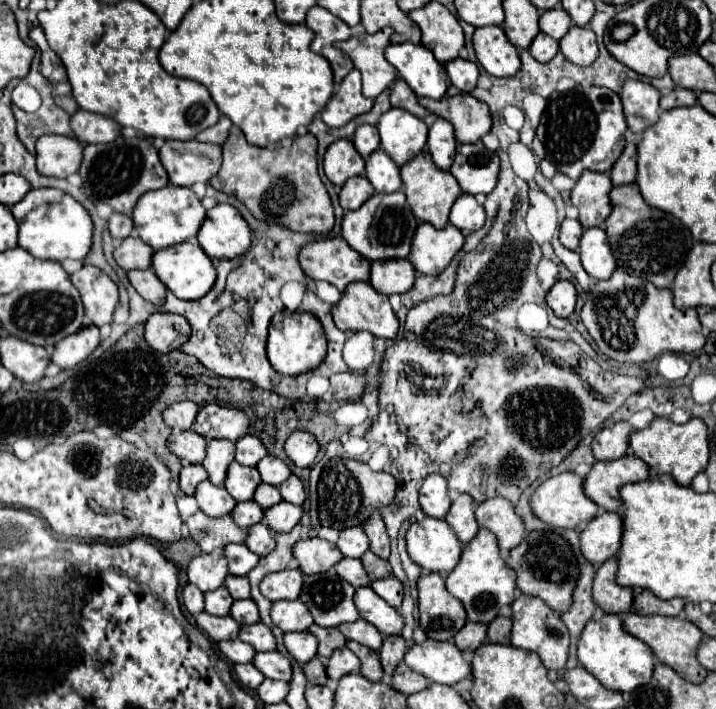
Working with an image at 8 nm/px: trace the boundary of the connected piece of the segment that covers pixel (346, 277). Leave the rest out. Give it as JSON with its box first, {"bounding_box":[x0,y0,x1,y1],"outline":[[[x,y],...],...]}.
{"bounding_box":[300,238,370,292],"outline":[[[320,238],[300,250],[300,266],[310,280],[326,280],[340,292],[350,282],[368,282],[370,262],[342,238]]]}

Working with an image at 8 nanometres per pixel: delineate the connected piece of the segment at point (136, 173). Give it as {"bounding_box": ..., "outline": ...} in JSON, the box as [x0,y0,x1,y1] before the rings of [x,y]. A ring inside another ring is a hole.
{"bounding_box":[78,136,168,216],"outline":[[[118,136],[112,144],[88,144],[78,172],[84,180],[82,188],[88,198],[94,202],[106,202],[116,212],[128,216],[132,214],[142,194],[164,188],[168,184],[168,174],[158,158],[158,150],[150,144],[148,138]]]}

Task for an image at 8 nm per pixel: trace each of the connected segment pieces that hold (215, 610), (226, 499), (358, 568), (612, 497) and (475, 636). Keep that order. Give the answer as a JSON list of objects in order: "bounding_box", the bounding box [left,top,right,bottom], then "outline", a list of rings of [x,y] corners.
[{"bounding_box":[204,586,234,616],"outline":[[[220,586],[220,588],[204,594],[204,612],[212,614],[212,616],[228,616],[232,602],[234,600],[232,600],[230,592],[224,586]]]},{"bounding_box":[194,480,236,516],"outline":[[[208,480],[198,484],[194,498],[198,502],[198,508],[208,516],[226,516],[236,506],[236,500],[232,500],[232,496],[228,496],[222,486],[214,486]]]},{"bounding_box":[334,558,370,588],"outline":[[[342,558],[338,564],[334,564],[334,570],[336,570],[336,574],[338,574],[342,580],[350,582],[354,588],[360,588],[360,586],[368,586],[368,584],[370,584],[368,574],[364,572],[360,560]]]},{"bounding_box":[582,454,648,512],"outline":[[[626,454],[616,460],[596,462],[586,474],[582,488],[584,494],[600,508],[608,512],[620,512],[622,510],[622,502],[618,496],[620,486],[628,482],[640,482],[646,478],[648,478],[648,466],[640,458]]]},{"bounding_box":[454,622,486,656],"outline":[[[466,622],[464,628],[454,636],[454,644],[466,656],[470,656],[484,640],[486,640],[486,624],[480,622]]]}]

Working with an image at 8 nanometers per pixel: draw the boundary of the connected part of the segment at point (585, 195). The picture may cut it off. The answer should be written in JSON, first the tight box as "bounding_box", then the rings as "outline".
{"bounding_box":[570,172,612,228],"outline":[[[582,172],[576,186],[572,188],[570,202],[580,210],[580,222],[584,228],[602,226],[610,216],[610,190],[612,182],[608,174]]]}

